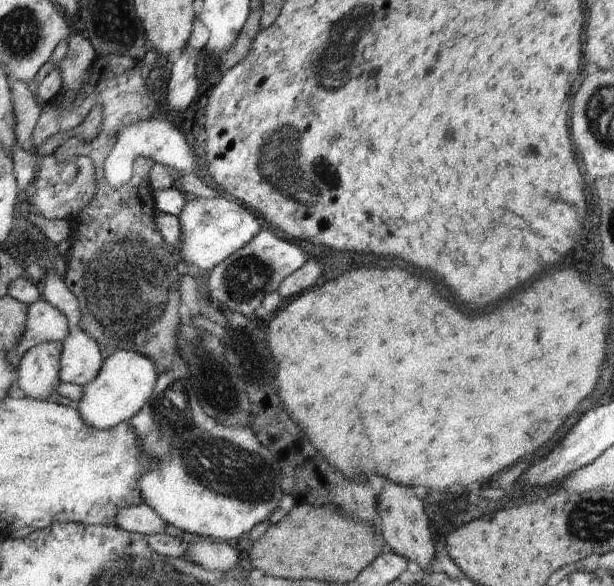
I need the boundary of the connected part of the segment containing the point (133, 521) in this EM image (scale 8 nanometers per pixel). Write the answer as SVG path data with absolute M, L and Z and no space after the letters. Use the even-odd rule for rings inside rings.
M149 505L122 508L116 516L116 526L124 531L153 536L164 534L168 524Z

